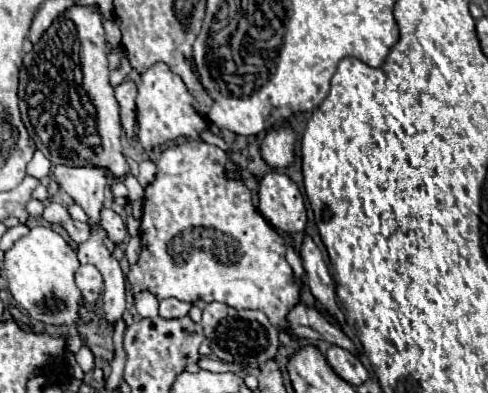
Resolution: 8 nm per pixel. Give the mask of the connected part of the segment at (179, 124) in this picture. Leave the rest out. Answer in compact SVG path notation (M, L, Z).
M161 62L151 66L145 74L141 74L141 86L137 94L137 126L139 126L137 136L141 146L145 150L153 150L155 146L167 140L175 140L179 136L199 138L199 132L201 128L207 126L207 120L193 110L191 102L193 98L187 92L183 80Z

